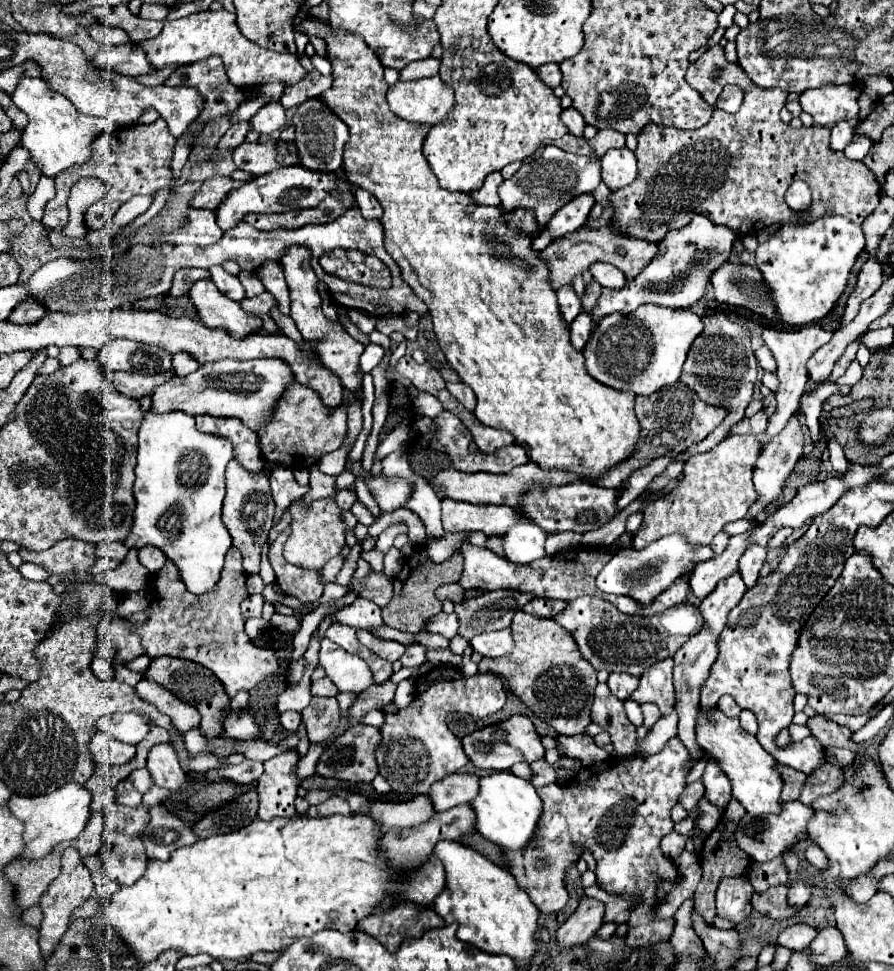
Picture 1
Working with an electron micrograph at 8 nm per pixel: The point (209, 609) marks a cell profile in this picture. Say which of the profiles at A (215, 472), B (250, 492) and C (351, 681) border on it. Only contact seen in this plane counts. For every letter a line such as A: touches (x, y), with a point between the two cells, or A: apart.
A: touches (186, 586)
B: touches (241, 559)
C: apart

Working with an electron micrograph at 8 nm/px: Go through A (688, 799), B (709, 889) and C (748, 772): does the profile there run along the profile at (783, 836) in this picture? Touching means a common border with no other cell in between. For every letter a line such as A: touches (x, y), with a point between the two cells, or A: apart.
A: apart
B: touches (736, 842)
C: touches (765, 814)

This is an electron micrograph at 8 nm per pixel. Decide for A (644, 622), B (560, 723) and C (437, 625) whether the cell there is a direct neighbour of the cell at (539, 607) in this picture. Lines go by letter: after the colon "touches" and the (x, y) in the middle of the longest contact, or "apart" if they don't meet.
A: touches (561, 611)
B: touches (536, 615)
C: apart

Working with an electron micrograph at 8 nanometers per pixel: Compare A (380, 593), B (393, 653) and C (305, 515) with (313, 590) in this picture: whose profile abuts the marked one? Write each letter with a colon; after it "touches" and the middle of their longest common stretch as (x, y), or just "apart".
A: apart
B: apart
C: touches (292, 563)

